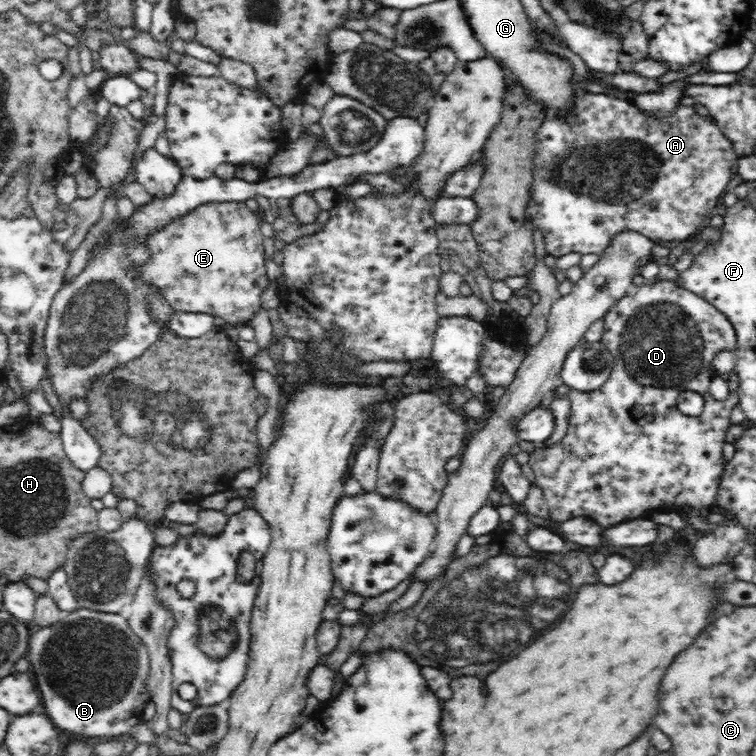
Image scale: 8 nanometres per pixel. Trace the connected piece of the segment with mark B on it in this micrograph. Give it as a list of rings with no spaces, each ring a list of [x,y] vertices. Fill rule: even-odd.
[[[79,609],[68,613],[59,622],[39,627],[30,635],[26,658],[32,662],[32,670],[44,698],[44,708],[58,728],[78,736],[90,736],[90,739],[108,740],[124,737],[132,726],[143,720],[144,707],[151,700],[145,684],[149,673],[149,656],[119,613],[102,614]]]

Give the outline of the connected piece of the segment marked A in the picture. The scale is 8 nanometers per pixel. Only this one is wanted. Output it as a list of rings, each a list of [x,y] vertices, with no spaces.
[[[578,87],[577,93],[577,118],[571,122],[560,123],[559,120],[544,120],[535,137],[535,153],[532,160],[532,188],[530,188],[530,200],[527,207],[527,220],[532,225],[532,230],[538,228],[544,237],[545,252],[549,260],[559,256],[579,252],[580,254],[598,254],[609,245],[610,239],[620,231],[638,231],[653,241],[672,241],[694,238],[695,235],[707,223],[715,213],[715,207],[730,184],[732,166],[736,166],[733,160],[738,159],[730,140],[722,135],[718,125],[710,116],[704,118],[698,115],[693,107],[681,105],[671,116],[666,118],[652,118],[646,113],[634,107],[628,100],[619,100],[606,94],[592,94]]]

